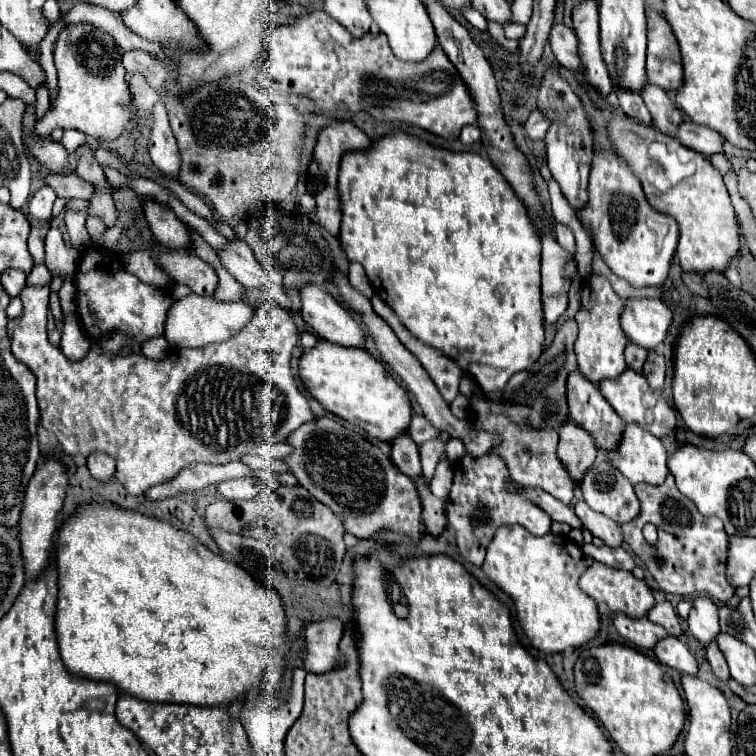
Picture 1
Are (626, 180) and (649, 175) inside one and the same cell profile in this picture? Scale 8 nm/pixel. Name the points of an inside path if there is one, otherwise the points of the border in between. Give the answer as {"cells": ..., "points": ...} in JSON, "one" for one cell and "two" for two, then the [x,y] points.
{"cells":"two","points":[[613,149],[641,181],[649,204],[659,212],[673,216],[677,221],[680,236],[676,250]]}

